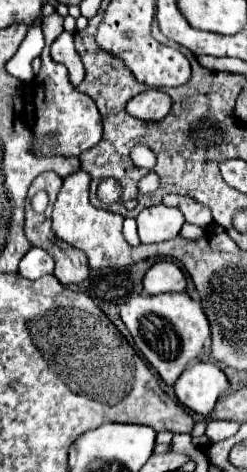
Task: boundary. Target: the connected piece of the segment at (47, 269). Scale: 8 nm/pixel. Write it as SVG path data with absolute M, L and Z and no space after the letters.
M31 247L19 263L19 273L27 279L39 279L47 273L53 273L53 269L55 269L53 257L41 247Z

